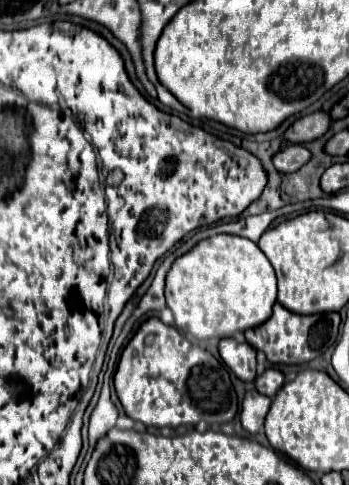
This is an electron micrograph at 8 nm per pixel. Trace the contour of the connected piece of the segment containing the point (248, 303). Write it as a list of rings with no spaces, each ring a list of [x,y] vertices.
[[[217,234],[197,242],[187,254],[179,256],[173,262],[167,274],[165,296],[167,306],[173,310],[175,324],[181,334],[193,336],[197,340],[207,340],[213,336],[227,338],[239,330],[245,332],[247,328],[259,326],[271,316],[271,308],[277,298],[277,278],[267,256],[259,250],[255,242],[233,234]]]

